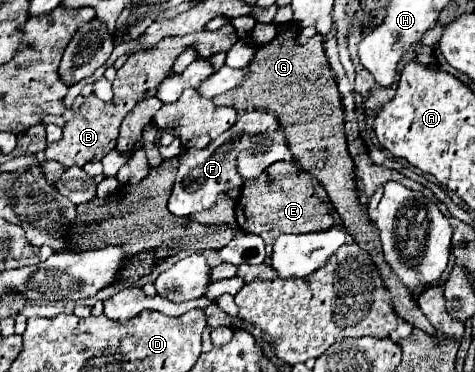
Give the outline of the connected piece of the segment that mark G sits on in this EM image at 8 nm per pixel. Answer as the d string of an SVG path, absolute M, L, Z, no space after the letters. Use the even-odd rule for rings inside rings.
M296 24L280 26L278 34L272 42L256 46L254 60L246 68L246 80L222 96L214 96L212 100L218 106L232 106L236 110L250 110L250 108L266 108L274 112L284 126L298 124L298 138L290 138L290 152L294 160L310 172L328 192L330 202L334 204L336 212L340 214L342 226L346 232L354 238L354 242L364 248L370 258L374 260L376 268L380 270L382 282L386 284L386 290L390 292L394 312L406 320L410 326L424 330L426 334L436 334L432 324L424 318L422 310L418 308L416 300L410 296L410 292L404 288L404 284L394 276L390 266L386 264L382 256L382 246L378 238L378 230L368 218L366 212L362 212L362 206L356 196L356 182L354 182L354 164L346 148L346 134L344 134L344 110L340 102L338 84L334 80L334 70L330 68L322 36L312 36L306 44L298 42L300 28ZM318 168L318 170L316 170Z

